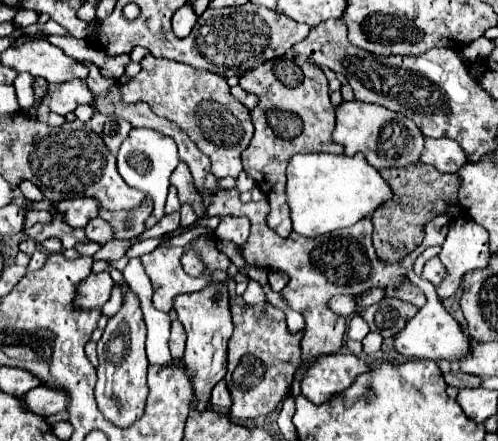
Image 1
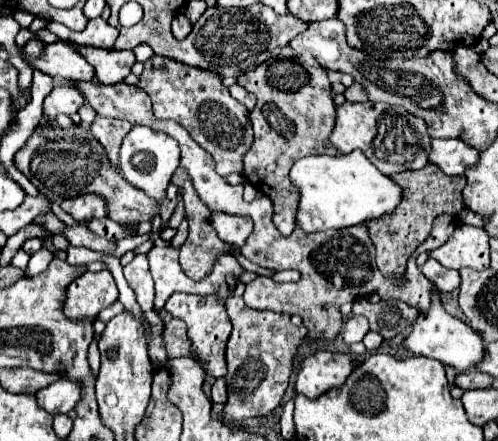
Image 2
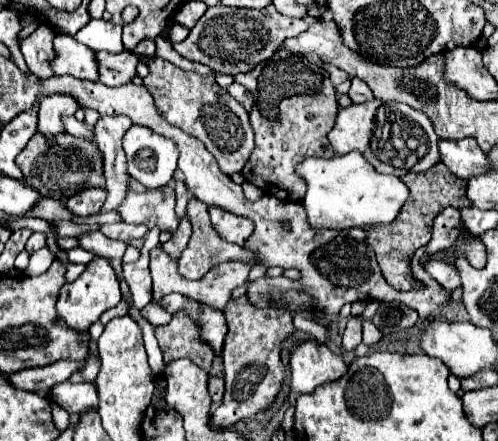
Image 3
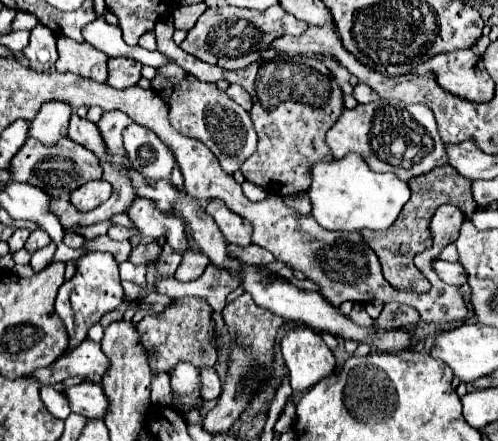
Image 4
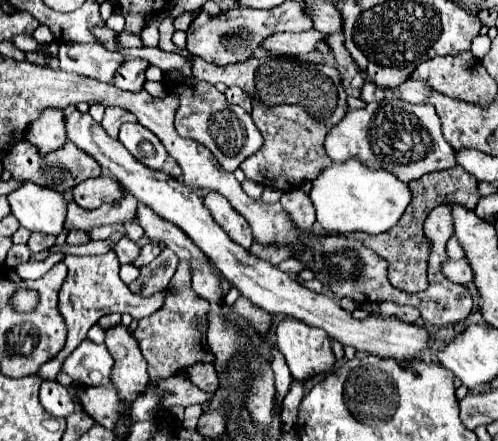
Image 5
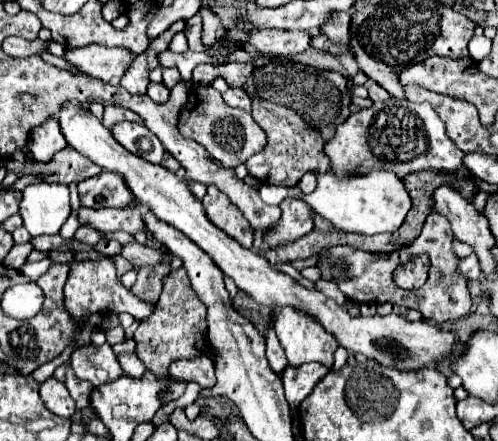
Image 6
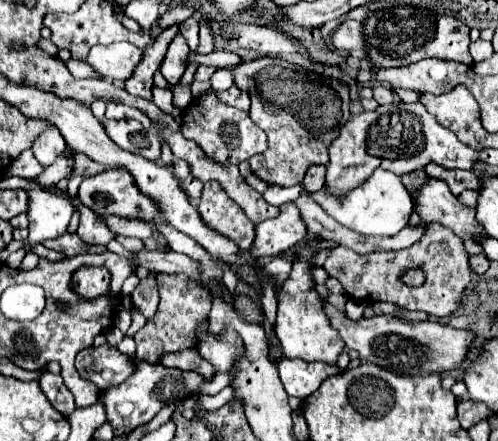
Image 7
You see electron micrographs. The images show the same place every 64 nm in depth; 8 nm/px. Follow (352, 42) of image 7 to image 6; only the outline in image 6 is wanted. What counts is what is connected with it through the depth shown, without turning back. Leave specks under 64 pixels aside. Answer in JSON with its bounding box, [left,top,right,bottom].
[320,12,350,50]

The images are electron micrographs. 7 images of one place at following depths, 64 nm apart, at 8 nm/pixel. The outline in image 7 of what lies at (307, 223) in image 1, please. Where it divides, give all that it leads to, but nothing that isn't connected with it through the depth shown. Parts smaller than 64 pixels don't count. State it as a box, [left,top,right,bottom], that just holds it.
[262,170,412,236]

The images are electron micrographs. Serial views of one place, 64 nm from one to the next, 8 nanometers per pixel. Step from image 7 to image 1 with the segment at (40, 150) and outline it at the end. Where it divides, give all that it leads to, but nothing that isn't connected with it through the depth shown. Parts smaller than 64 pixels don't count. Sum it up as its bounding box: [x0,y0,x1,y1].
[48,80,94,116]

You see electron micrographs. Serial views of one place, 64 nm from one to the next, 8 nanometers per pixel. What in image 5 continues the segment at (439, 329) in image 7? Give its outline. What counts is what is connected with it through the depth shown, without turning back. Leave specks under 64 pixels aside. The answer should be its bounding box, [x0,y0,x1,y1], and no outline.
[66,108,428,360]

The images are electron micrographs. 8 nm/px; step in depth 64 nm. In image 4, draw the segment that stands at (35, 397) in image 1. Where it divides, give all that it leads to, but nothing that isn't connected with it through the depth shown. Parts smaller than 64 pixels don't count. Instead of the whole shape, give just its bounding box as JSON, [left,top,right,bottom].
[62,382,108,418]

